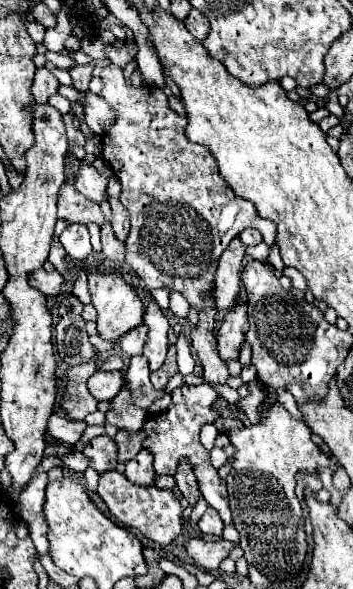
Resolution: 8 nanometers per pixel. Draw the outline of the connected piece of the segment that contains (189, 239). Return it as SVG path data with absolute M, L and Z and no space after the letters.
M109 65L101 71L103 89L99 97L103 97L115 111L115 119L111 127L103 133L103 159L109 161L115 177L119 177L123 191L121 203L127 207L131 215L131 231L125 241L127 255L125 261L135 269L135 273L145 281L147 289L171 289L179 291L191 307L197 311L203 309L201 293L213 293L213 277L217 269L219 255L227 249L233 237L249 225L261 225L263 241L273 247L277 245L275 225L271 221L259 217L255 205L239 195L235 195L229 185L219 177L219 169L215 169L215 157L203 149L203 145L195 145L187 141L185 127L187 119L177 115L169 103L167 95L157 85L141 85L131 87L123 77L123 69Z

